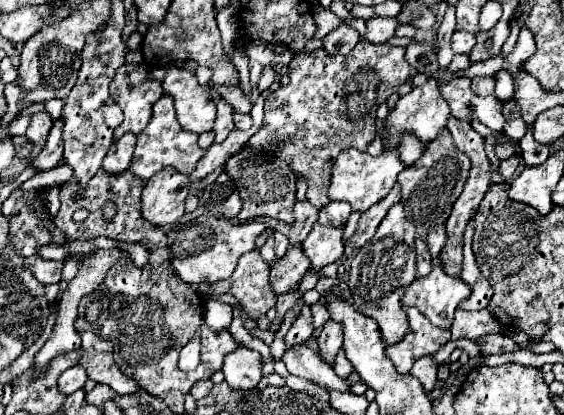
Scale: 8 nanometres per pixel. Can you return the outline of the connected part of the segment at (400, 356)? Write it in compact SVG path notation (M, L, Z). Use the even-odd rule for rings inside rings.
M406 307L406 315L410 323L408 333L398 345L386 345L386 355L392 359L398 373L408 373L416 359L436 353L450 341L450 329L438 329L436 325L430 325L426 315L422 315L418 309Z

